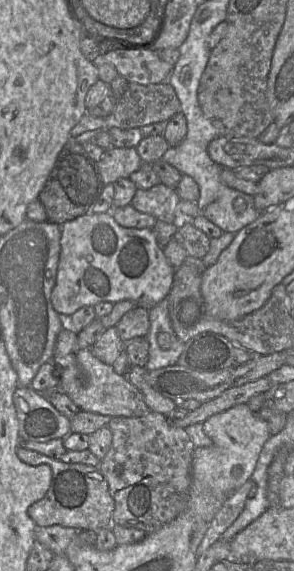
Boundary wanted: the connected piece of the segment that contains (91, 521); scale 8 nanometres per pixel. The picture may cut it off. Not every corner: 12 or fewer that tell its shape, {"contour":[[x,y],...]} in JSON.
{"contour":[[21,445],[24,463],[52,472],[28,508],[37,527],[111,529],[115,502],[99,467]]}

